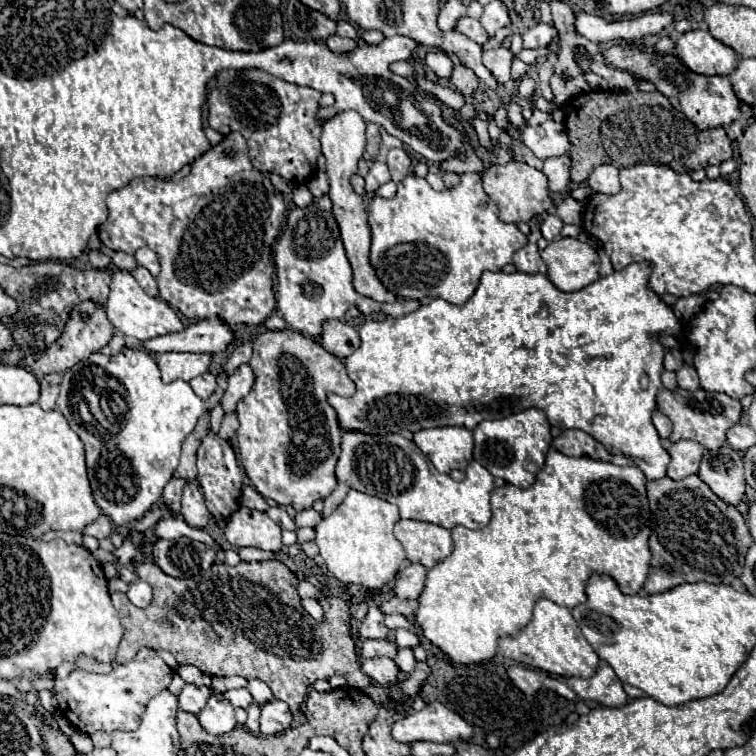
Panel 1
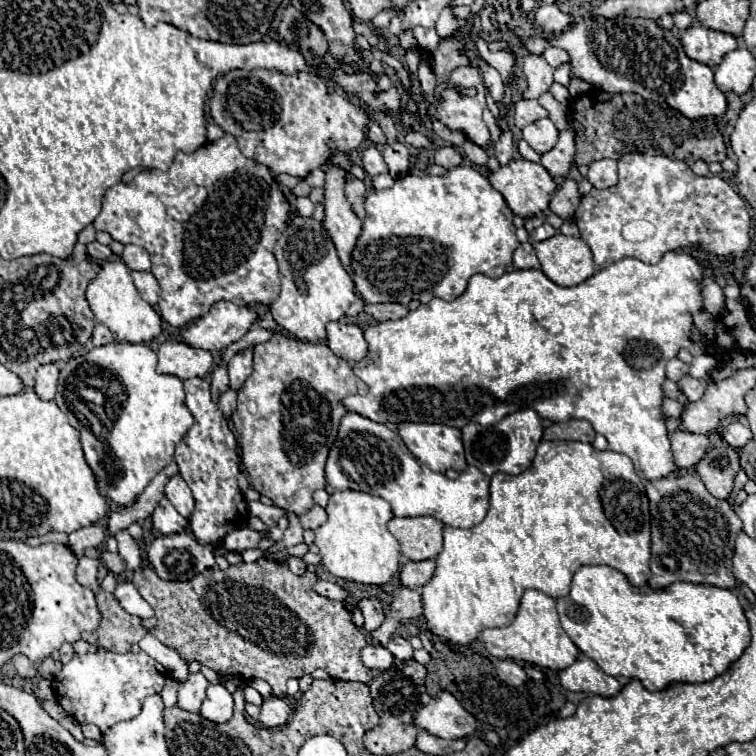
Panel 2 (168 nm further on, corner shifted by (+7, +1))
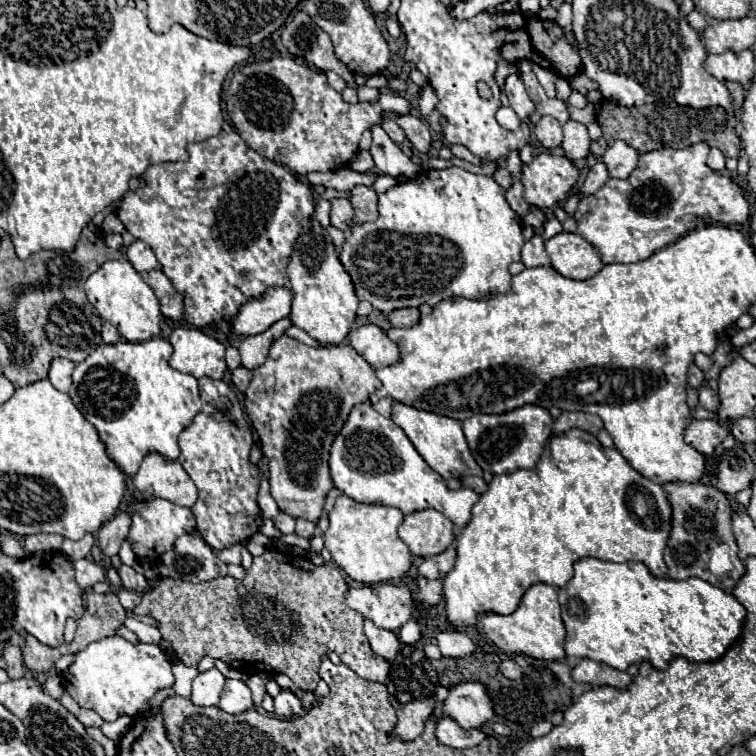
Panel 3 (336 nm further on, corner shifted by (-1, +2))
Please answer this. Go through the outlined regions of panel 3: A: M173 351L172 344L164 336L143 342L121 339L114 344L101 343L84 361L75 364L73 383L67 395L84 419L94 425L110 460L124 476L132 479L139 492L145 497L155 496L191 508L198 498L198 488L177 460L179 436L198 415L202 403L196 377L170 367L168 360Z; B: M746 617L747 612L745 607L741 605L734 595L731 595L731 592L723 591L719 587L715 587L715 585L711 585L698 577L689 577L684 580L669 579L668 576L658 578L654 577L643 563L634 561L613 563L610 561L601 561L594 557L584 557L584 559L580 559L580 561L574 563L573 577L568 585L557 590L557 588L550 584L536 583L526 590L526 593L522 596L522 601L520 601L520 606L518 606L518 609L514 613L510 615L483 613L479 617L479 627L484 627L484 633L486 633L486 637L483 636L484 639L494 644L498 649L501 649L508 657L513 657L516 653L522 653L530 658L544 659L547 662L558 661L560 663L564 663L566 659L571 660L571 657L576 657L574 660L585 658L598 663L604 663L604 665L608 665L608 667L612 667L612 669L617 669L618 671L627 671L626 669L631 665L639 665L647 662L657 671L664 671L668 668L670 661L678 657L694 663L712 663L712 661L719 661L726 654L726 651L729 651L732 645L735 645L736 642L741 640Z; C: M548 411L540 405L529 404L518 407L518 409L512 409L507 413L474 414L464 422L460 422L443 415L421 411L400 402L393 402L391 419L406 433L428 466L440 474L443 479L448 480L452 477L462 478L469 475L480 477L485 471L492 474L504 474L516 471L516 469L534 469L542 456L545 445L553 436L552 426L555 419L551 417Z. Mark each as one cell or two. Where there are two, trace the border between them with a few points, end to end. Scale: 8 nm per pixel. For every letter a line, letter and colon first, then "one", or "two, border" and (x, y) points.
A: two, border (176, 460), (168, 462), (157, 452), (151, 452), (141, 461), (135, 473), (130, 477)
B: two, border (557, 590), (557, 600), (565, 633), (564, 652), (567, 658)
C: two, border (462, 422), (463, 434), (470, 452), (475, 462), (483, 471)

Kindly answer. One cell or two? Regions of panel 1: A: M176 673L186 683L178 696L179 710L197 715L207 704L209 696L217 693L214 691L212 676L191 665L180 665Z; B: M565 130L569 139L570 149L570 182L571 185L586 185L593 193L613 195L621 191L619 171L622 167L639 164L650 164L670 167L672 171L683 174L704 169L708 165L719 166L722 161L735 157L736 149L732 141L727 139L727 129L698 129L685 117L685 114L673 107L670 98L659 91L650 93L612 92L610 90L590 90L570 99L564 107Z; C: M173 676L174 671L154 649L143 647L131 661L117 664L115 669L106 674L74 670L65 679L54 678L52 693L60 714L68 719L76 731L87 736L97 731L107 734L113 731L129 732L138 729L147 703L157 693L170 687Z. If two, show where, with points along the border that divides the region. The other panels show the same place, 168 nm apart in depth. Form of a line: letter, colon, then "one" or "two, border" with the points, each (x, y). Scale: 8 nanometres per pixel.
A: two, border (186, 684), (204, 685), (212, 693)
B: two, border (620, 169), (610, 164), (599, 164), (585, 179), (585, 184)
C: one

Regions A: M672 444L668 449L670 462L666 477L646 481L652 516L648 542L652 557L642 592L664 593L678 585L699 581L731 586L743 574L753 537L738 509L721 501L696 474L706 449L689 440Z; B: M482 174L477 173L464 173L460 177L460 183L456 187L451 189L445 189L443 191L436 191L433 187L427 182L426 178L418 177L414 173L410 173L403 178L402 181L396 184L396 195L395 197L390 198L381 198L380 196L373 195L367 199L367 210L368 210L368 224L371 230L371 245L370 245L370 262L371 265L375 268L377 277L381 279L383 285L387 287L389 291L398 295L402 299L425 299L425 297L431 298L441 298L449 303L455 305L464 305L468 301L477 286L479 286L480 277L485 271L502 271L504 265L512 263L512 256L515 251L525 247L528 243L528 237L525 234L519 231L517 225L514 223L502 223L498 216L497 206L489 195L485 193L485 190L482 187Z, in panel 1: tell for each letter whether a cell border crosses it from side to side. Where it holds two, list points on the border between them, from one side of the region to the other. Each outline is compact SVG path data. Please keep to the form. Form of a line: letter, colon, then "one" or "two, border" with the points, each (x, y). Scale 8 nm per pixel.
A: two, border (695, 474), (689, 474), (679, 480), (674, 480), (669, 476), (666, 477)
B: one

